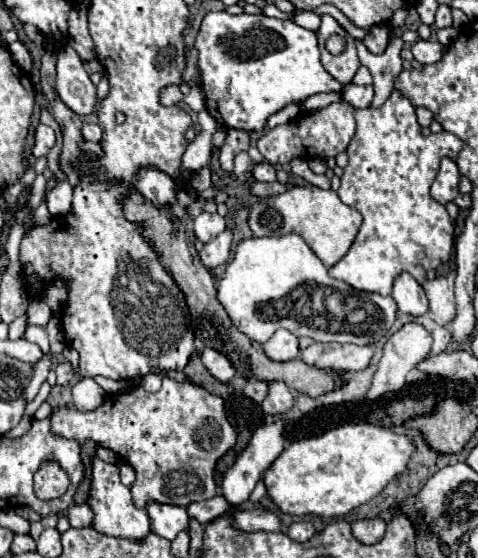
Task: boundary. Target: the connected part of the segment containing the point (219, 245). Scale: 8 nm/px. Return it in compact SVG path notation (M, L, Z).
M226 226L222 234L218 234L212 242L204 244L204 250L200 252L202 264L206 268L216 268L228 260L230 250L232 250L232 228Z

